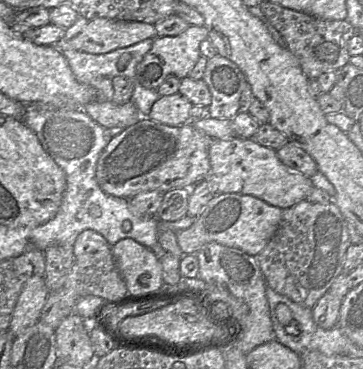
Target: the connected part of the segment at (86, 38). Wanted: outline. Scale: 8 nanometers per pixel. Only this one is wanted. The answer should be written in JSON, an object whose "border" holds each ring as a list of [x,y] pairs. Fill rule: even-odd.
{"border":[[[95,18],[89,20],[77,36],[67,41],[63,37],[55,46],[61,52],[72,49],[91,54],[105,54],[156,37],[154,24]]]}

